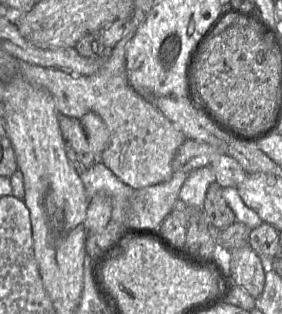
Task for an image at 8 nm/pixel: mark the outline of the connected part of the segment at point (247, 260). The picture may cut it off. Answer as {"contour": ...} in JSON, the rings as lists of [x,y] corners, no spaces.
{"contour":[[[247,244],[231,251],[230,274],[234,284],[242,287],[253,298],[260,297],[265,286],[265,269],[258,254]]]}

